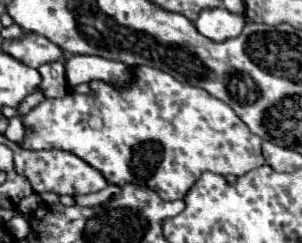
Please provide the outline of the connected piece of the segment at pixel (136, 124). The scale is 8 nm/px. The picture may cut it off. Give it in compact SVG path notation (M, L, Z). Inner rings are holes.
M140 65L134 69L134 87L126 85L124 89L118 89L102 81L94 81L90 85L94 95L68 93L62 99L44 99L38 107L24 115L22 123L26 133L22 147L70 151L96 167L108 179L108 183L118 185L126 181L148 187L154 189L164 201L184 199L186 191L204 171L220 175L244 175L250 169L264 165L264 157L260 151L262 139L254 135L226 103L212 97L200 87L180 83L172 75L148 65Z

